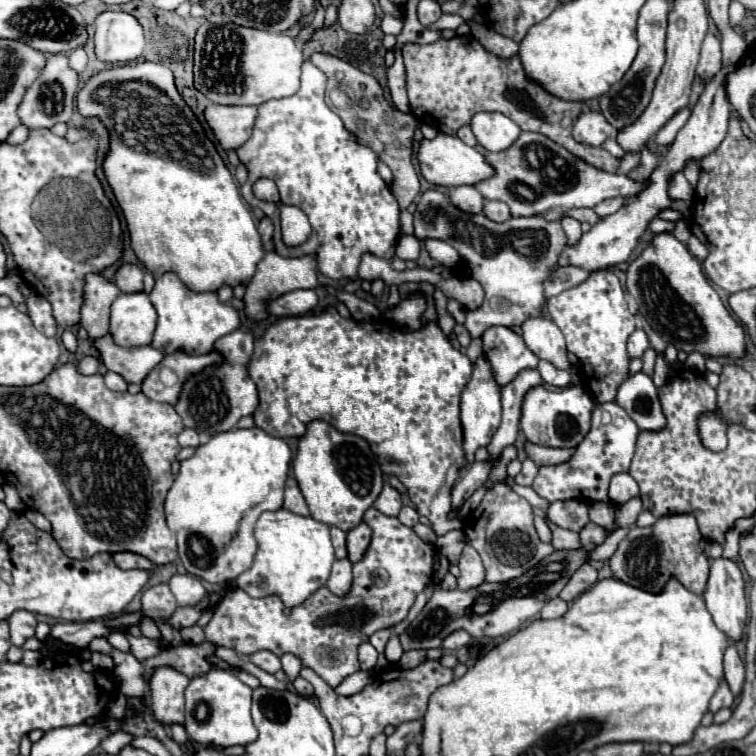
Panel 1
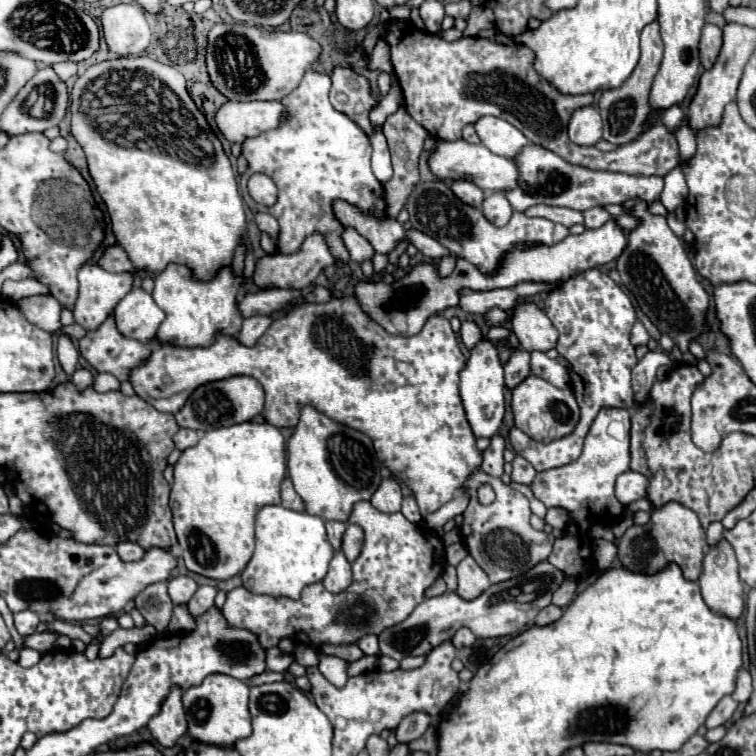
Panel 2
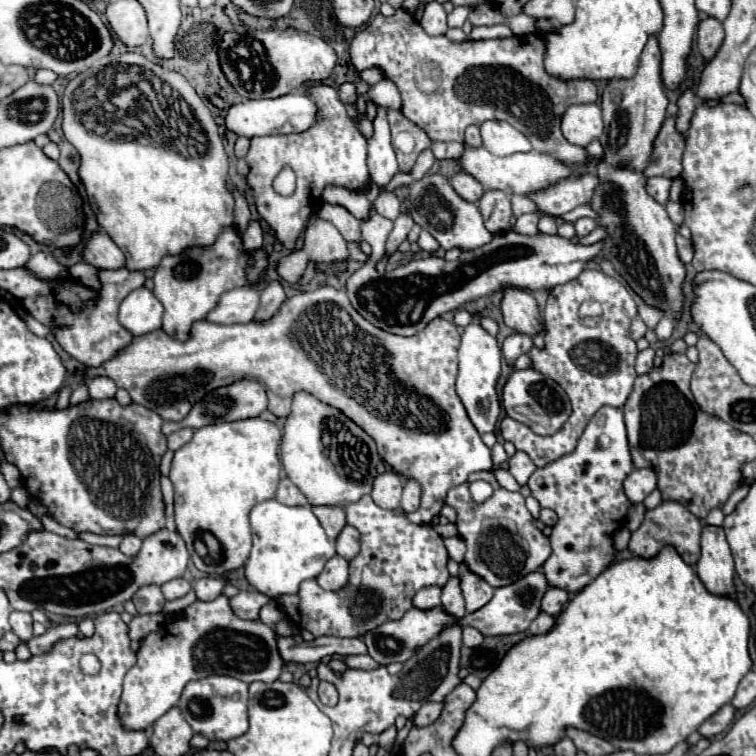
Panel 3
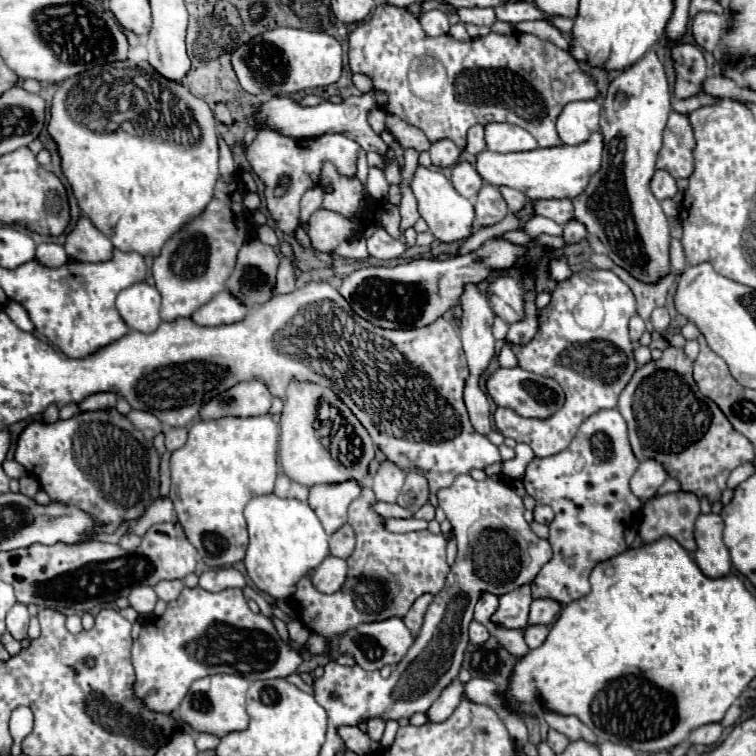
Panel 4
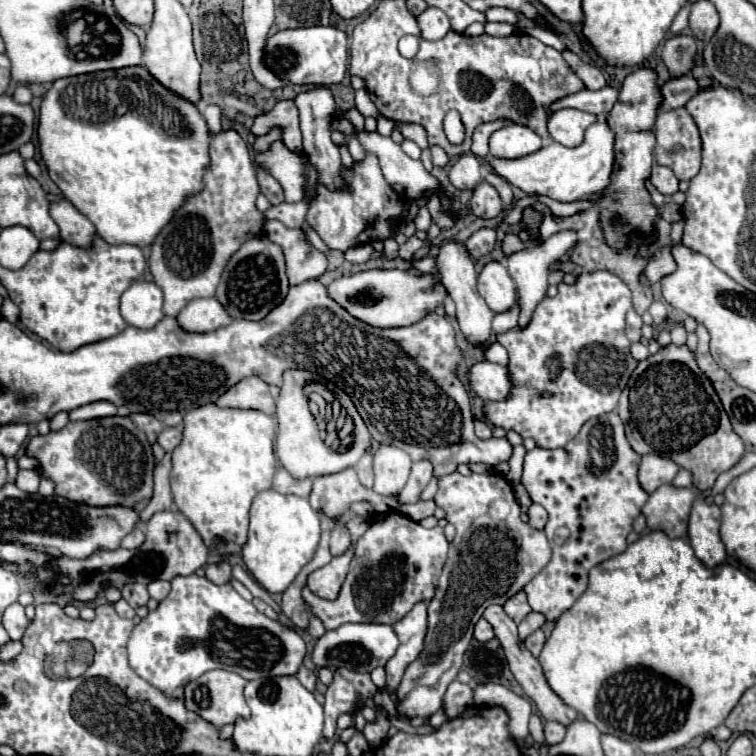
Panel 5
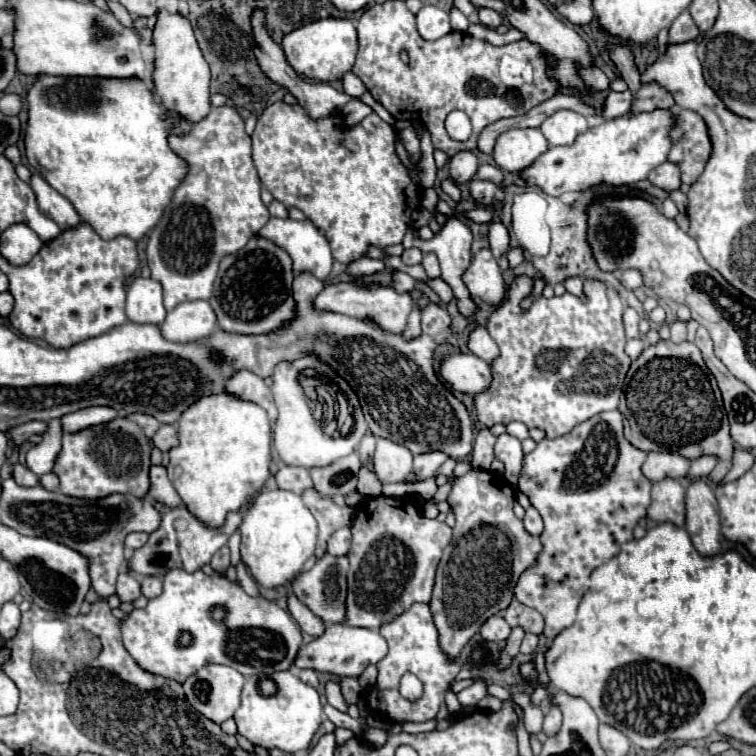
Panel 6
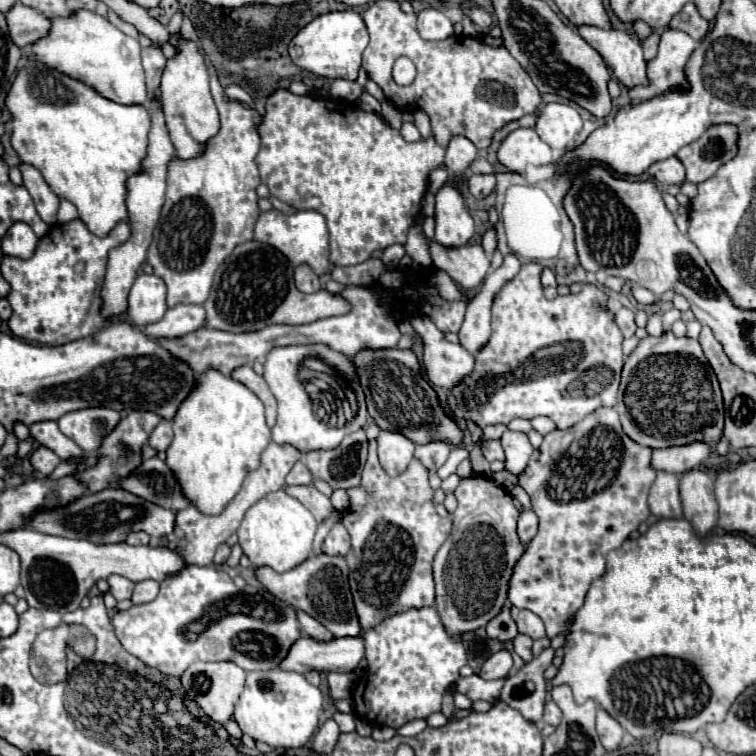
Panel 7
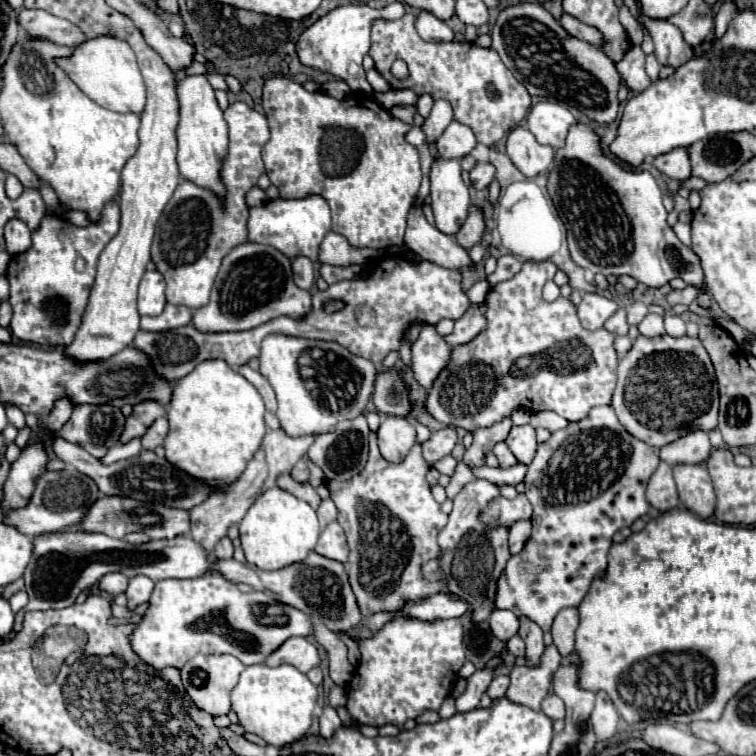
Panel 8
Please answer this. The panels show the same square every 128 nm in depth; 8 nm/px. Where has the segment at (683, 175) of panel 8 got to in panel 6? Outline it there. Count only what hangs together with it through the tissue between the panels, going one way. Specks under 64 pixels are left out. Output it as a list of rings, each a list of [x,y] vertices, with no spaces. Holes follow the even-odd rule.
[[[664,162],[664,164],[660,164],[658,168],[654,168],[654,170],[650,172],[648,180],[650,180],[654,186],[666,190],[666,192],[672,192],[672,190],[678,190],[678,188],[680,188],[680,170],[678,170],[676,164]]]

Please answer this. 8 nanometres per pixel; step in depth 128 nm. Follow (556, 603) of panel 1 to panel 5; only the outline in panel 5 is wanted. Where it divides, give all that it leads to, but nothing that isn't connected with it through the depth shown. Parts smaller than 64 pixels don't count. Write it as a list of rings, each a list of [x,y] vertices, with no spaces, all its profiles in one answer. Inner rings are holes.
[[[536,630],[536,632],[532,632],[526,640],[524,640],[524,644],[526,644],[526,648],[534,654],[534,656],[538,656],[540,652],[542,652],[542,646],[544,646],[544,642],[546,642],[546,638],[544,638],[544,632],[542,630]]]

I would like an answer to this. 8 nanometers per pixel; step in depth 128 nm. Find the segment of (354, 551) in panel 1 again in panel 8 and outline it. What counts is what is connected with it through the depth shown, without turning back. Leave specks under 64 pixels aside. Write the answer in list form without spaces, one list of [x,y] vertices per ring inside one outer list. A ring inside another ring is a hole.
[[[330,522],[330,524],[324,528],[324,532],[322,532],[320,538],[318,538],[316,552],[322,554],[322,556],[326,556],[326,558],[338,560],[338,562],[346,562],[346,560],[348,560],[346,536],[344,536],[344,530],[340,528],[338,522]]]

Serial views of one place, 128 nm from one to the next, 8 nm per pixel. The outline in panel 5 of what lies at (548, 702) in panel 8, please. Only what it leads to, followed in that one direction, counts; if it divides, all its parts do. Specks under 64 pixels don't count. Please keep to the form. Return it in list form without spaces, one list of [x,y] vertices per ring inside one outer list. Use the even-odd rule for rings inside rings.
[[[546,722],[544,724],[544,734],[546,734],[546,742],[550,746],[554,744],[560,744],[566,736],[566,728],[562,724],[556,724],[556,722]]]

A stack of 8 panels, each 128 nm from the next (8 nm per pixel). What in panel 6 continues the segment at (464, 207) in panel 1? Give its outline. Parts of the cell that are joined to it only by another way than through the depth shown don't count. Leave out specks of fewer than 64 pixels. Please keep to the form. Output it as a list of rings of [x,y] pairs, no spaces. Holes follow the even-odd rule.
[[[464,150],[450,158],[450,178],[456,184],[468,184],[478,170],[478,158],[474,152]]]

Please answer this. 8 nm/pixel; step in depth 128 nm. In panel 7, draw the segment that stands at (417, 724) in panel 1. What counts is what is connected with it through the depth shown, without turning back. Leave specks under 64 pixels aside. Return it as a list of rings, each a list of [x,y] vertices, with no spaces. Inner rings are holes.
[[[472,674],[468,678],[460,678],[456,682],[456,688],[460,694],[468,696],[472,702],[474,700],[488,700],[488,702],[498,702],[500,690],[502,690],[504,680],[484,680],[478,674]]]

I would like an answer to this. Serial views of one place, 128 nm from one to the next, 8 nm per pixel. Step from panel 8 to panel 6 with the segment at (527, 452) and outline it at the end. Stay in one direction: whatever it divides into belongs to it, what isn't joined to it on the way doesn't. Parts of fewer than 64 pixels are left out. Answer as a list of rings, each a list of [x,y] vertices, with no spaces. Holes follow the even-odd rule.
[[[510,434],[498,436],[496,446],[494,446],[494,456],[504,462],[504,466],[506,466],[506,480],[508,480],[508,484],[512,488],[516,488],[518,474],[520,474],[520,468],[522,468],[522,460],[524,460],[520,440],[516,440]]]

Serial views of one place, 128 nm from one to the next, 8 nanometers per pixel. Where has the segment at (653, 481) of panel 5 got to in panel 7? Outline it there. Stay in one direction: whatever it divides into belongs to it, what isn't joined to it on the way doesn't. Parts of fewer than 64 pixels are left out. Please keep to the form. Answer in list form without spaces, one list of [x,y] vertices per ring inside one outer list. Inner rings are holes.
[[[706,444],[672,446],[672,448],[664,448],[664,450],[654,450],[650,466],[656,472],[684,474],[688,470],[700,468],[708,454],[710,454],[710,446],[706,446]]]

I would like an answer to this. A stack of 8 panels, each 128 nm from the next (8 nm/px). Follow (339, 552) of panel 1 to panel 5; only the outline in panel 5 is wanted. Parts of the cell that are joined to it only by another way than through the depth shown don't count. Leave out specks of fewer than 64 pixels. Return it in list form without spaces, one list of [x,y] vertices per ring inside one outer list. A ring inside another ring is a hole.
[[[348,468],[338,474],[314,478],[314,488],[310,492],[310,506],[316,512],[332,520],[340,520],[352,502],[368,500],[376,512],[400,512],[400,506],[394,498],[378,496],[360,484],[354,468]]]

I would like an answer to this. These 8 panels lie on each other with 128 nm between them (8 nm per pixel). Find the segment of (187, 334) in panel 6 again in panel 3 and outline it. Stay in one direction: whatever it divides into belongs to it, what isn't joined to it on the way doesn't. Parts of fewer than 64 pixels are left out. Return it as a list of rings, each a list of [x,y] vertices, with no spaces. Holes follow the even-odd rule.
[[[252,286],[236,288],[220,298],[220,304],[208,314],[206,320],[216,324],[246,324],[254,318],[260,306],[260,292]]]

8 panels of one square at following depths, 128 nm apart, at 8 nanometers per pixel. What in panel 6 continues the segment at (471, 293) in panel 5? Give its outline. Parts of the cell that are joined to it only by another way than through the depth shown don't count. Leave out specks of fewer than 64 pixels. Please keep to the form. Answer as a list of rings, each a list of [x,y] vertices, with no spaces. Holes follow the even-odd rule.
[[[452,216],[452,218],[440,228],[440,232],[438,232],[432,240],[428,240],[428,242],[424,242],[424,240],[420,240],[420,238],[414,238],[414,236],[410,236],[410,234],[408,234],[406,240],[404,240],[404,246],[406,246],[406,248],[416,246],[416,248],[420,248],[420,250],[432,250],[432,252],[438,256],[440,268],[442,268],[442,280],[452,288],[454,298],[456,298],[456,304],[458,304],[458,312],[460,312],[462,316],[466,316],[466,318],[472,316],[474,312],[478,312],[478,302],[472,298],[472,294],[468,292],[464,280],[462,280],[462,274],[466,272],[466,268],[470,266],[470,260],[472,260],[470,244],[472,244],[472,232],[470,232],[470,228],[468,228],[460,218],[456,218],[456,216]]]

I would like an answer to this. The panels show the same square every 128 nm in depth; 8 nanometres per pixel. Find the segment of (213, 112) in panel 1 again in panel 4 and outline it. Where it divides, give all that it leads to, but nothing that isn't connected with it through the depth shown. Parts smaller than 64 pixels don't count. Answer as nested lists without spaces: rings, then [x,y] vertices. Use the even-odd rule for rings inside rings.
[[[370,90],[362,96],[350,96],[342,104],[322,102],[316,106],[302,106],[300,100],[290,98],[290,96],[274,96],[258,106],[258,110],[250,116],[250,122],[254,122],[254,126],[260,130],[264,130],[264,128],[276,130],[290,138],[316,138],[316,136],[322,136],[328,132],[338,132],[338,134],[344,134],[344,136],[356,140],[364,150],[386,152],[388,146],[378,138],[378,134],[370,128],[370,124],[366,120],[368,112],[372,108],[386,106],[386,102],[388,102],[388,96],[380,90]]]

